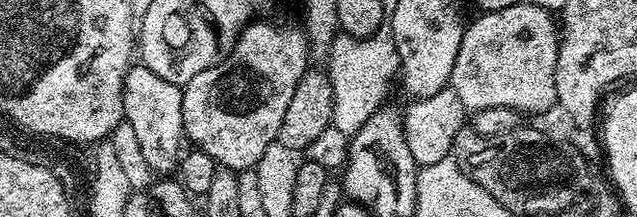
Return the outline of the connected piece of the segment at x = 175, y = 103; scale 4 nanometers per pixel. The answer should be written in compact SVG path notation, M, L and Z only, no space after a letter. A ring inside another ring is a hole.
M141 63L132 64L123 84L123 120L133 127L145 163L149 163L152 174L171 175L178 170L181 150L185 145L183 91L180 86L161 79L161 75L153 75L153 71Z

